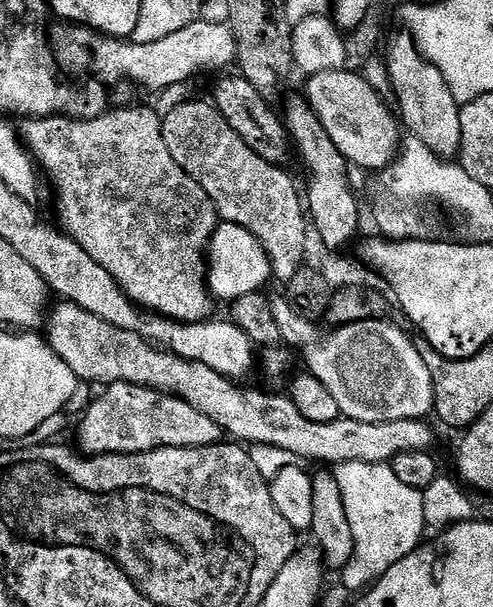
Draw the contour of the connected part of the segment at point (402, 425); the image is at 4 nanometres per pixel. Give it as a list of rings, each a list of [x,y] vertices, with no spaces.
[[[67,302],[57,303],[57,308],[53,310],[52,317],[51,312],[46,320],[46,328],[48,324],[48,332],[46,331],[46,339],[48,345],[54,350],[54,354],[58,354],[58,358],[62,358],[62,362],[66,362],[66,366],[70,366],[70,370],[74,370],[77,381],[84,382],[89,380],[92,384],[100,384],[99,386],[107,386],[110,384],[117,384],[118,382],[126,382],[127,384],[133,384],[134,386],[146,386],[147,388],[153,388],[159,392],[165,393],[169,396],[177,396],[182,398],[194,406],[194,410],[198,410],[202,414],[206,414],[206,418],[210,418],[210,422],[218,422],[218,426],[225,433],[228,432],[233,441],[243,442],[245,445],[251,446],[253,444],[261,444],[262,446],[274,446],[278,450],[286,450],[289,457],[298,459],[300,462],[308,462],[304,460],[317,460],[320,466],[335,466],[337,464],[345,464],[346,462],[370,462],[371,464],[386,464],[392,461],[398,454],[406,454],[407,452],[426,452],[429,451],[433,446],[432,444],[432,428],[428,425],[428,422],[424,420],[403,420],[402,422],[358,422],[357,420],[345,420],[343,418],[335,420],[334,422],[310,422],[310,418],[302,418],[301,412],[298,410],[298,406],[294,406],[291,395],[284,394],[284,396],[275,396],[277,394],[272,390],[265,390],[266,392],[254,392],[248,388],[240,388],[239,383],[233,382],[228,379],[227,376],[218,374],[218,370],[210,370],[210,366],[202,366],[202,362],[194,362],[193,360],[183,360],[180,356],[175,356],[172,352],[166,352],[162,348],[157,348],[155,344],[152,344],[149,340],[144,340],[138,334],[134,334],[130,330],[118,330],[118,326],[110,326],[110,322],[106,322],[102,318],[98,318],[94,314],[90,314],[86,310],[82,310],[76,304],[70,304]]]

